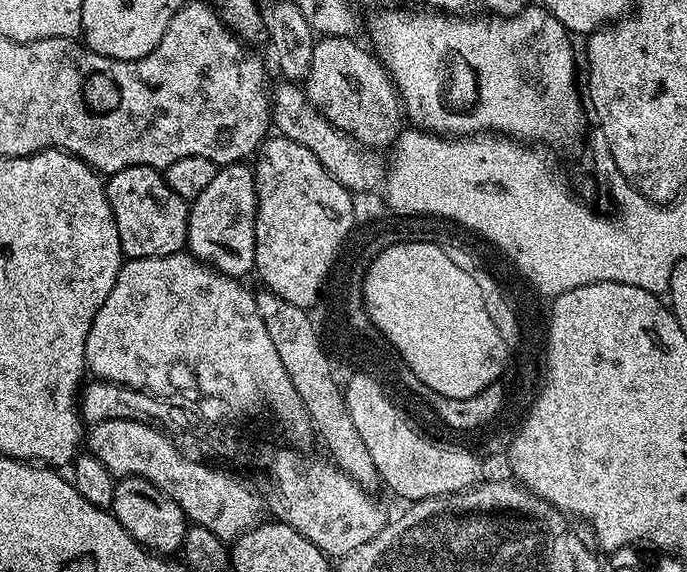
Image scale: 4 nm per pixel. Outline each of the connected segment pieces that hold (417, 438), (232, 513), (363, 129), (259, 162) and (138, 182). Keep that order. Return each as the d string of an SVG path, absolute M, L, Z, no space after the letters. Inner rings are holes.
M367 374L357 375L343 385L344 401L362 442L366 442L370 449L370 458L374 458L383 487L397 492L404 502L415 502L431 496L461 492L481 479L479 455L476 457L468 448L451 448L448 444L439 444L423 436L404 417L401 405L388 394L379 379Z
M125 420L98 422L87 429L86 448L112 476L137 476L158 486L162 494L174 498L174 502L182 506L192 524L206 526L206 530L218 534L225 542L238 539L243 532L261 523L262 500L249 485L248 489L238 477L223 472L220 469L223 467L186 458L165 432L151 424Z
M320 36L313 43L306 81L308 100L356 143L373 150L391 149L406 127L400 96L379 59L354 41L352 36Z
M272 134L265 139L260 145L254 157L254 171L256 173L256 267L255 275L260 275L260 280L265 289L274 294L278 294L278 298L286 298L286 302L290 302L294 306L305 310L311 309L311 304L321 299L324 291L325 280L328 272L331 270L332 264L335 262L335 256L339 254L343 246L343 242L354 231L352 224L352 200L353 193L347 188L343 188L341 184L330 175L322 166L322 162L318 162L318 158L314 158L314 154L310 154L310 150L306 150L306 146L298 146L298 142L287 140L286 137L279 134Z
M130 166L121 172L111 173L106 180L106 191L114 222L118 226L118 242L121 253L129 260L145 260L169 256L181 251L188 243L188 209L189 201L183 200L164 181L163 171L147 166Z

